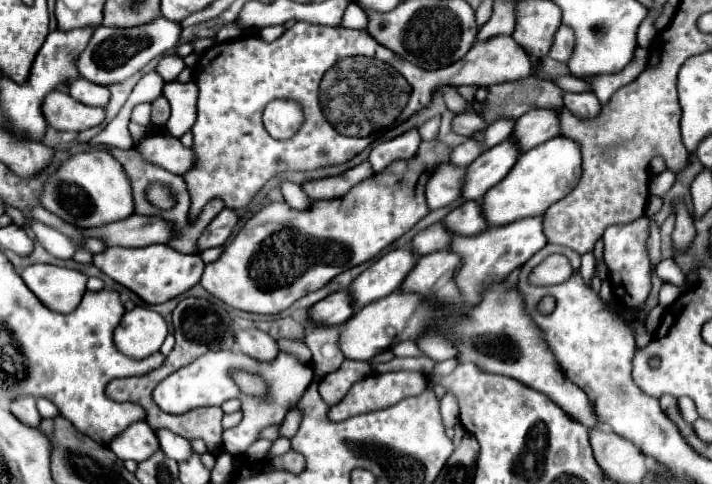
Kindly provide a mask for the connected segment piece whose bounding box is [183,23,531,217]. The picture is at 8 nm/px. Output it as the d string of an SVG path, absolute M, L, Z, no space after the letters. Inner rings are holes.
M295 23L273 43L265 43L253 35L243 35L239 39L231 39L229 43L217 43L201 55L195 75L199 87L199 113L191 129L191 149L195 153L195 165L187 173L183 173L191 195L191 217L195 217L205 207L205 203L215 197L223 199L229 209L245 207L253 199L253 195L277 173L289 169L307 171L349 161L367 145L371 145L379 137L381 129L399 125L401 121L423 109L429 103L429 97L435 91L437 83L449 83L457 87L487 87L493 83L523 79L529 73L531 61L527 59L525 51L517 47L511 35L495 35L485 43L475 43L463 59L437 71L425 71L409 63L407 59L393 55L393 51L379 45L365 29L333 29L323 25ZM325 75L329 77L329 89L321 89L321 81ZM399 75L403 75L405 83L399 83ZM275 99L297 101L303 109L305 121L291 139L273 139L263 127L263 109Z

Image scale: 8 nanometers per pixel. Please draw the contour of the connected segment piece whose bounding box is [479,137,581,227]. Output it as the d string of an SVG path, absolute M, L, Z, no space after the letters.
M553 137L533 151L521 153L517 163L511 167L507 177L493 185L481 199L481 211L489 227L501 227L525 217L543 215L549 205L565 197L581 177L581 151L577 143L565 137Z

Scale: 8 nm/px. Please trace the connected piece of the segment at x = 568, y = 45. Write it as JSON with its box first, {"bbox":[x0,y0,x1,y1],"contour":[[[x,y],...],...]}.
{"bbox":[549,25,573,63],"contour":[[[561,25],[553,35],[553,43],[549,49],[549,57],[561,63],[567,63],[573,49],[573,31],[567,25]]]}

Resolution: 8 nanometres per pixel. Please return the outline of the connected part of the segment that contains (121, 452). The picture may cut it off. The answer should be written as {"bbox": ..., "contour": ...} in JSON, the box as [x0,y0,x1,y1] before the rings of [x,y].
{"bbox":[109,421,159,463],"contour":[[[135,421],[123,433],[111,439],[109,449],[123,461],[133,459],[139,463],[159,449],[159,439],[145,421]]]}

